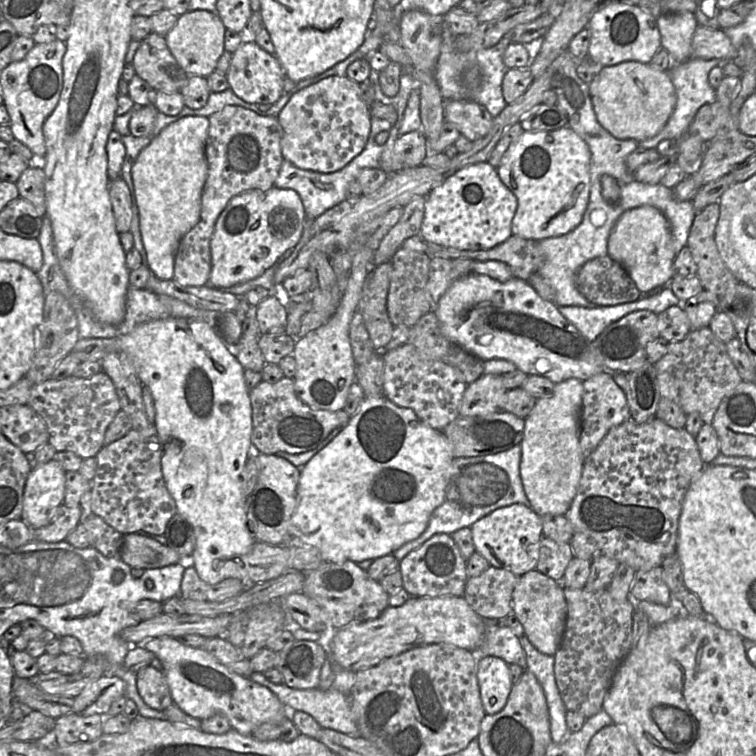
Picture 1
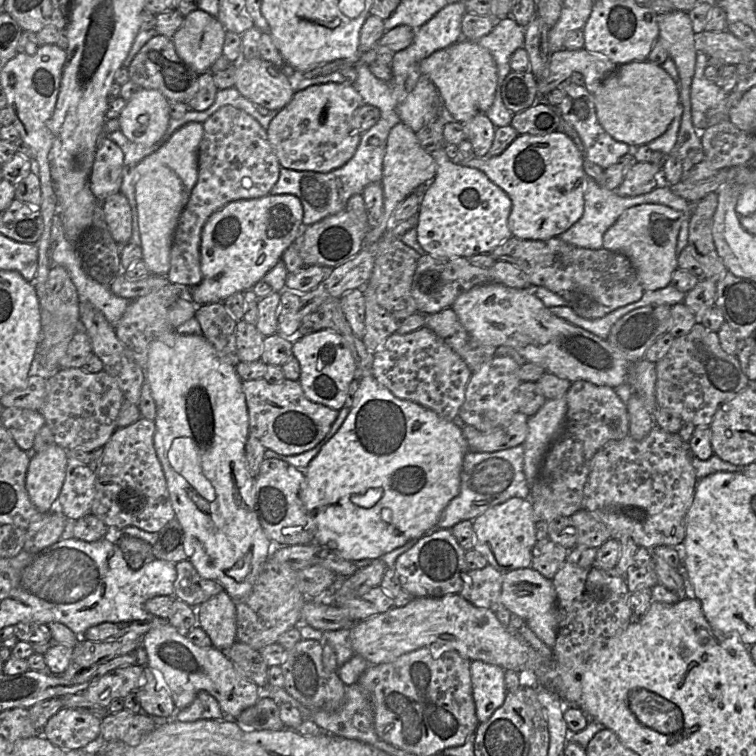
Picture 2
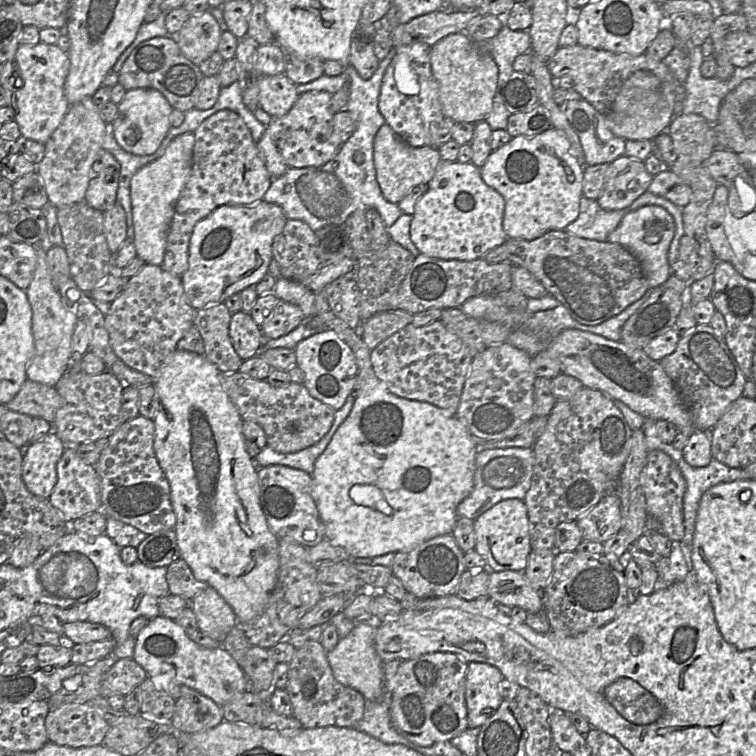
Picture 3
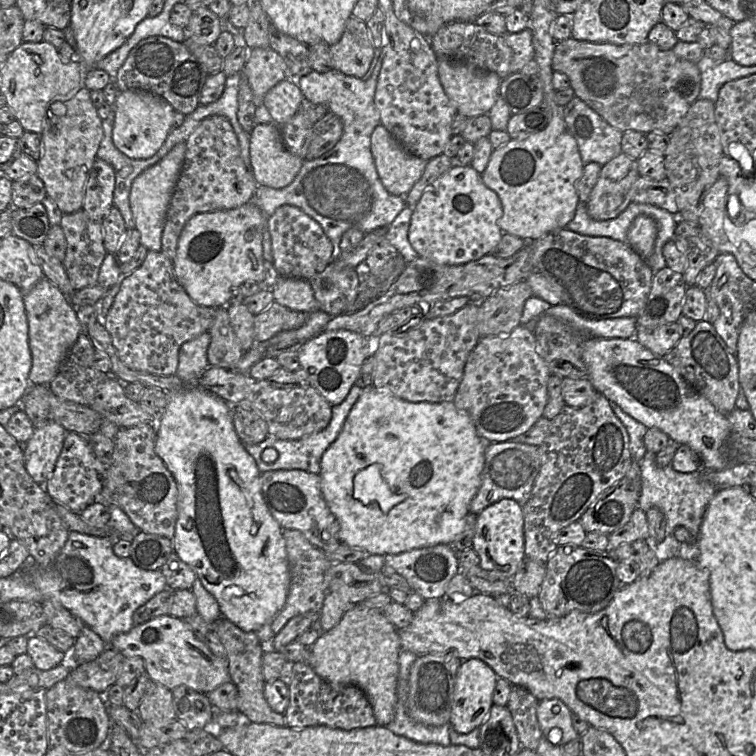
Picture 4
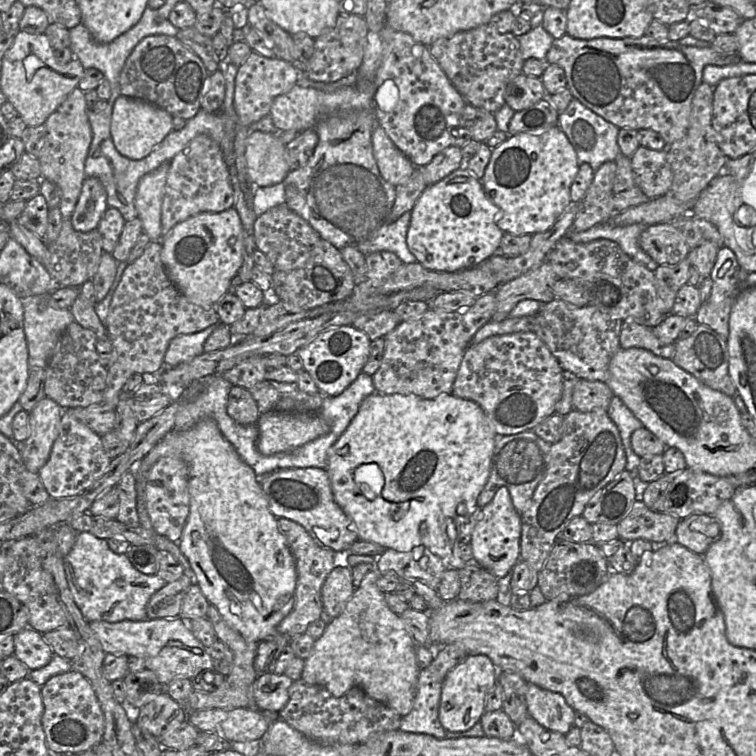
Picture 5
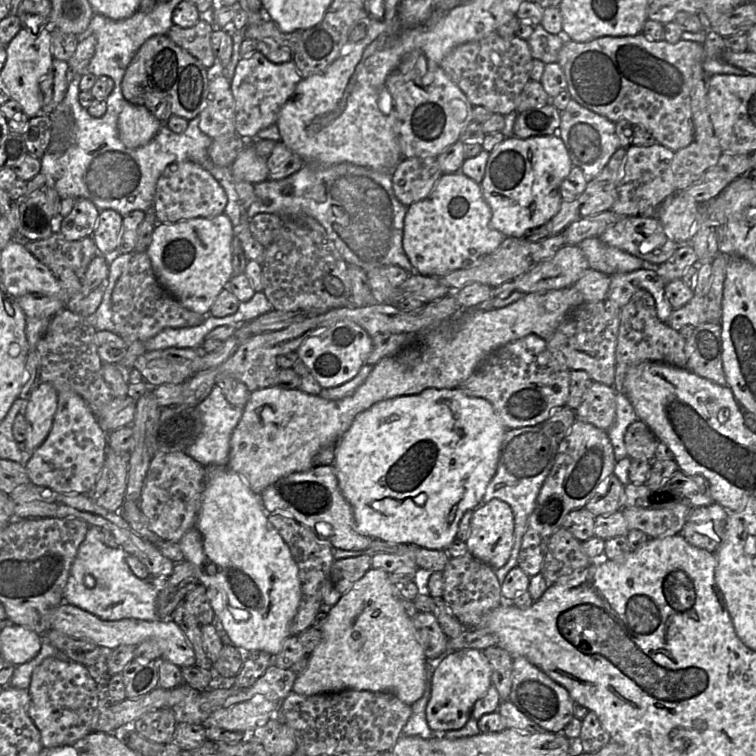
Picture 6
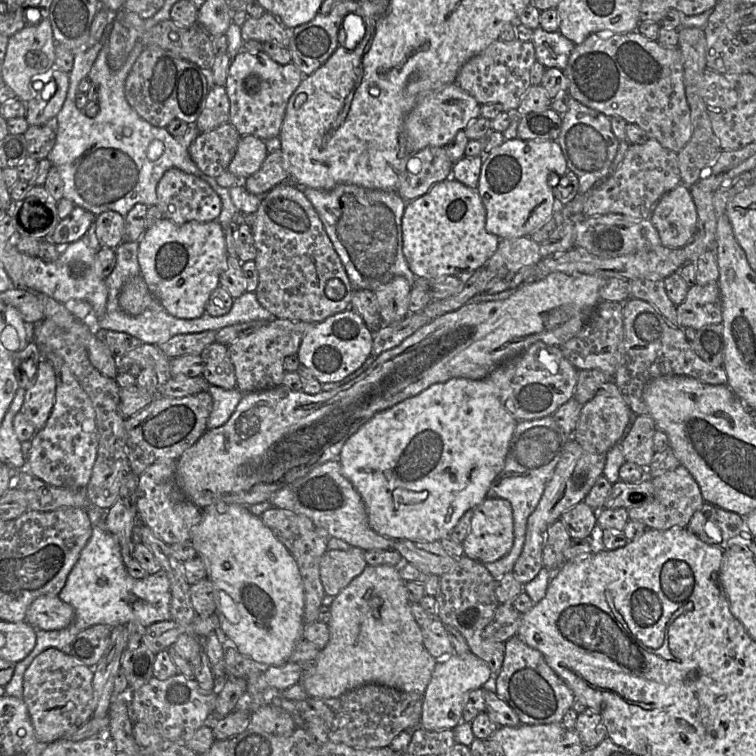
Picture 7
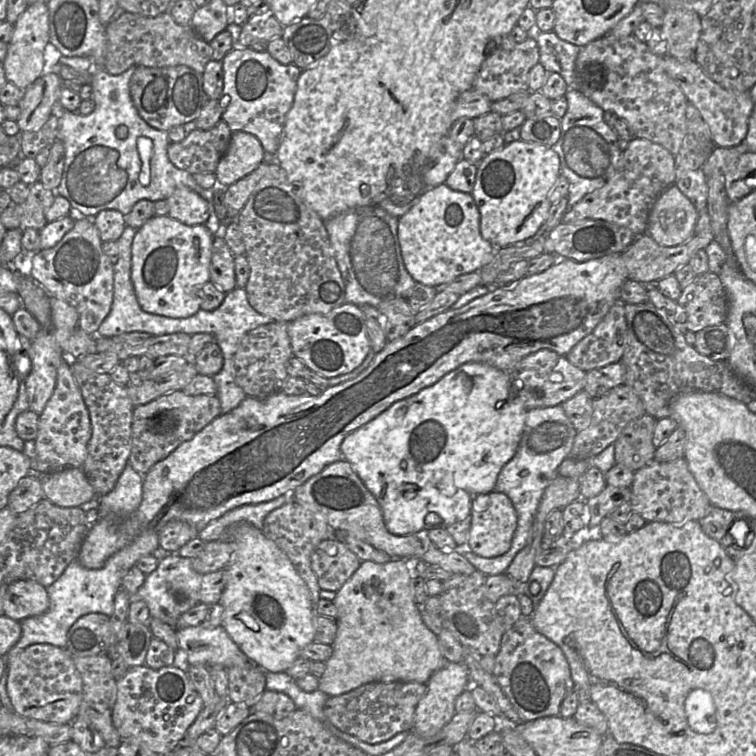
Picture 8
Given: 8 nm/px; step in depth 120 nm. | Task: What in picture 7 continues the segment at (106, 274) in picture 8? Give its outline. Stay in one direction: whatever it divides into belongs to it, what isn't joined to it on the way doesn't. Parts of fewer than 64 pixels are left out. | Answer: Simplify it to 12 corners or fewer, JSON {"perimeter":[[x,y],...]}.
{"perimeter":[[95,221],[79,240],[56,244],[59,258],[22,254],[24,290],[106,312],[95,271]]}

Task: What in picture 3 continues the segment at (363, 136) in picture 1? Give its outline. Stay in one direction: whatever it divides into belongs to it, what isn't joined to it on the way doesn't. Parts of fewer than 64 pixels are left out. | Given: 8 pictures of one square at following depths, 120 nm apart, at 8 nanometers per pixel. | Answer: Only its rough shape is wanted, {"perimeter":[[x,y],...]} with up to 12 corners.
{"perimeter":[[300,94],[266,128],[289,168],[319,167],[330,137],[332,94]]}

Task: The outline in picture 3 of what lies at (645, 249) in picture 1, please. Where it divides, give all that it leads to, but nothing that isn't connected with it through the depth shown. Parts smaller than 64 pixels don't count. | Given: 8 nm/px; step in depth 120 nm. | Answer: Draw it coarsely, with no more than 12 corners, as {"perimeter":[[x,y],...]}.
{"perimeter":[[660,206],[625,215],[607,238],[641,263],[650,288],[672,274],[675,221]]}

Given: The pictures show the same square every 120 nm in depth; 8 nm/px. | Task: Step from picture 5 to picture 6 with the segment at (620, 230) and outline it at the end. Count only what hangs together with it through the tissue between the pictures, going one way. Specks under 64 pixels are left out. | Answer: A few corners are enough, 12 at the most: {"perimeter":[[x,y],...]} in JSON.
{"perimeter":[[598,236],[577,245],[592,270],[609,276],[656,265],[604,244]]}

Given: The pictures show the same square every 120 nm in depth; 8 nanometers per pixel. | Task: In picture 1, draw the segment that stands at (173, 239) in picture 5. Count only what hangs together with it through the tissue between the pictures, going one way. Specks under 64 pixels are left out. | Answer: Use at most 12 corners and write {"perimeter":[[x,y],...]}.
{"perimeter":[[292,189],[234,196],[210,241],[208,285],[262,275],[300,241]]}

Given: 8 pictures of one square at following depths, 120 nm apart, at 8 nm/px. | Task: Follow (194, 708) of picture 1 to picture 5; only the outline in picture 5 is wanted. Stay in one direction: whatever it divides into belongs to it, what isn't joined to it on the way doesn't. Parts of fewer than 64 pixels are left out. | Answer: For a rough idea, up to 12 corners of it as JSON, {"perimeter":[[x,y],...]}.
{"perimeter":[[184,619],[93,621],[106,654],[143,658],[164,687],[214,670]]}

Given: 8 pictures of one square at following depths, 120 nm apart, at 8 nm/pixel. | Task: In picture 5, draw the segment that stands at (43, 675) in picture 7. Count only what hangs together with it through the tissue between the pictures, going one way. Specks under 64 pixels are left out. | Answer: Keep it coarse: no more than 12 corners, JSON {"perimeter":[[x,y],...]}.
{"perimeter":[[72,669],[41,686],[50,753],[103,741],[103,711]]}

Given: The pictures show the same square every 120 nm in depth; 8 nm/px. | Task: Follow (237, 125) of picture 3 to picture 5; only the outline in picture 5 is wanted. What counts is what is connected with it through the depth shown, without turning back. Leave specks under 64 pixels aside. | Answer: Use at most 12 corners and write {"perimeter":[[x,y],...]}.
{"perimeter":[[199,134],[171,160],[162,238],[234,207],[222,148]]}

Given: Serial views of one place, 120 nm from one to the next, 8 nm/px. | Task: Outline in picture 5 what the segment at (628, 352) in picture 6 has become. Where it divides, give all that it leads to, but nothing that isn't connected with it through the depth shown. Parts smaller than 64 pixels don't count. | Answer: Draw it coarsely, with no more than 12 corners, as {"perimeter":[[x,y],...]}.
{"perimeter":[[622,323],[622,349],[642,348],[672,359],[675,344],[662,344],[652,328]]}

